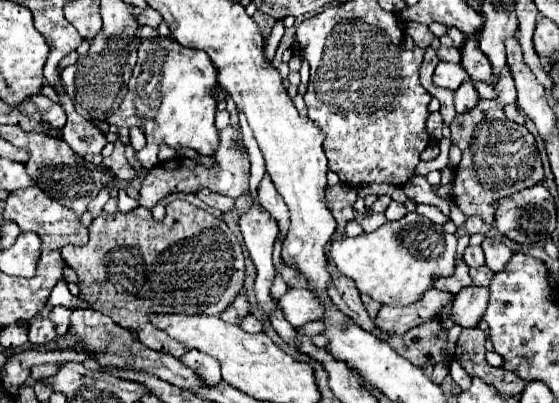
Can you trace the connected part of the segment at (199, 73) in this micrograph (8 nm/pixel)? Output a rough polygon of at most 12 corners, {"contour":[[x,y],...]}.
{"contour":[[143,40],[109,126],[213,156],[217,68],[175,40]]}

